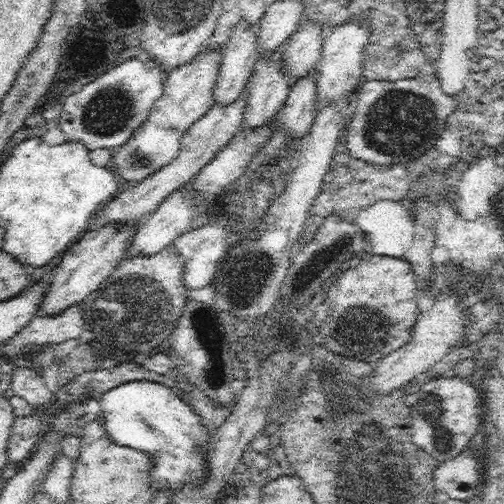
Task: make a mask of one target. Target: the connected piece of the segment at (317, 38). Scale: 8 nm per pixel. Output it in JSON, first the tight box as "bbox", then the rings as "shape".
{"bbox":[278,19,323,82],"shape":[[[303,19],[298,30],[278,46],[283,69],[289,74],[291,82],[312,74],[321,61],[323,39],[321,27],[317,22]]]}

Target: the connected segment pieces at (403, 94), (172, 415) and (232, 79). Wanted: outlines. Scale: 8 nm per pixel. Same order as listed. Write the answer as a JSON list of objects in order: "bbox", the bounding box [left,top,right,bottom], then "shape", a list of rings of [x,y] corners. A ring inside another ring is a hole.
[{"bbox":[346,76,457,167],"shape":[[[437,76],[426,81],[414,77],[395,80],[394,82],[365,78],[355,92],[355,98],[357,100],[355,113],[350,120],[347,120],[349,125],[348,136],[346,136],[348,153],[353,158],[386,167],[392,167],[396,164],[408,164],[410,161],[421,158],[424,151],[435,147],[436,141],[447,128],[448,116],[457,107],[455,96],[444,94]]]},{"bbox":[99,380,212,490],"shape":[[[148,380],[126,382],[108,390],[99,400],[108,437],[120,446],[143,450],[152,461],[149,470],[152,490],[182,490],[186,484],[196,486],[206,474],[206,447],[212,431],[202,424],[202,419],[190,403],[176,391]]]},{"bbox":[213,20,258,106],"shape":[[[240,20],[221,50],[219,73],[213,88],[215,102],[228,106],[240,98],[258,58],[257,33],[251,24]]]}]

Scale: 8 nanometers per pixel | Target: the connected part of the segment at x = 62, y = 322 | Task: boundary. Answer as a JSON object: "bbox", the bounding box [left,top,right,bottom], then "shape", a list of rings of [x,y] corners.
{"bbox":[3,305,87,357],"shape":[[[81,305],[68,306],[56,316],[41,314],[40,309],[39,313],[3,346],[3,354],[24,357],[26,352],[36,346],[60,344],[71,338],[81,340],[87,337]]]}

